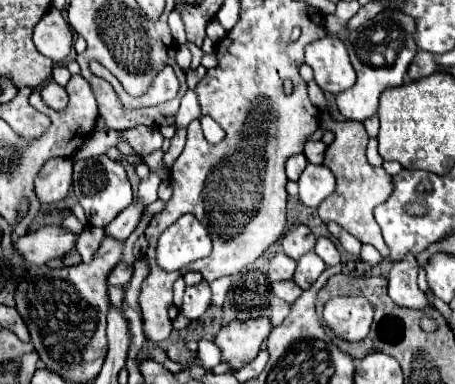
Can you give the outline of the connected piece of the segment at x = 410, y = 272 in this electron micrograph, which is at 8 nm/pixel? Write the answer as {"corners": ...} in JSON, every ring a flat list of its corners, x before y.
{"corners":[[406,253,404,259,394,261,388,277,388,295,396,305,428,311,428,297,420,287,416,285,418,275,418,263,412,253]]}

